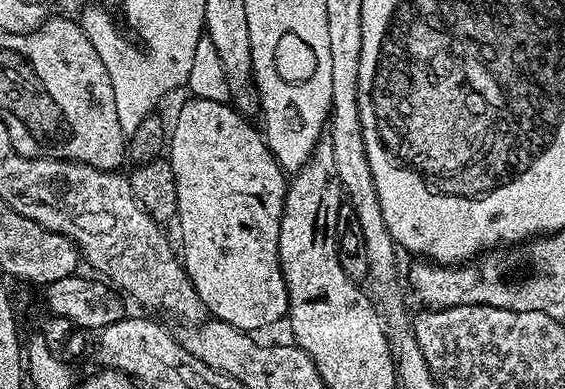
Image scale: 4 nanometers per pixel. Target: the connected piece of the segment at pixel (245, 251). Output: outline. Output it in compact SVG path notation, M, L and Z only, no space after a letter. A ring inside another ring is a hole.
M188 98L179 108L175 116L175 129L169 132L169 159L171 169L175 175L177 186L177 221L179 232L183 235L183 252L181 248L181 263L187 271L188 278L193 282L197 294L201 298L204 309L214 319L229 322L229 326L239 328L242 332L258 333L258 328L267 328L270 324L281 321L287 314L287 287L283 271L279 265L279 231L281 230L281 214L283 213L283 199L287 193L288 177L282 166L275 160L275 155L269 150L266 139L258 127L250 124L244 113L236 110L230 103L221 101L205 101Z

